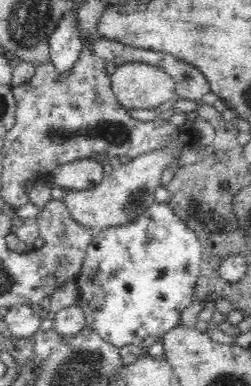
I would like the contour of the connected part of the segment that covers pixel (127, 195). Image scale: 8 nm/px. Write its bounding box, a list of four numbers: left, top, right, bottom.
[64,151,171,233]

